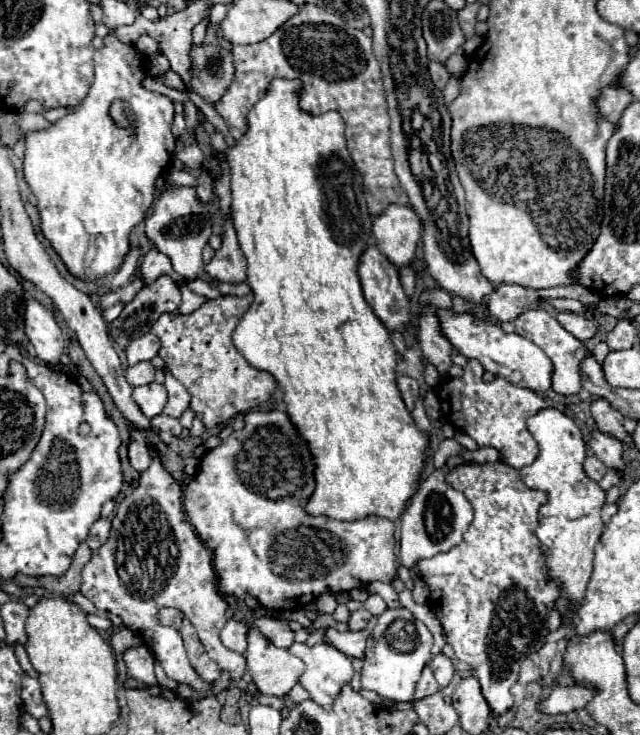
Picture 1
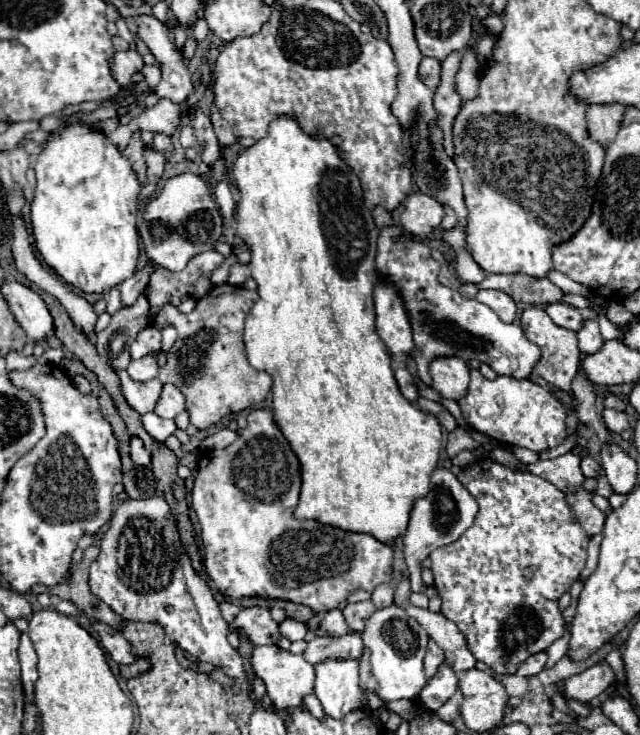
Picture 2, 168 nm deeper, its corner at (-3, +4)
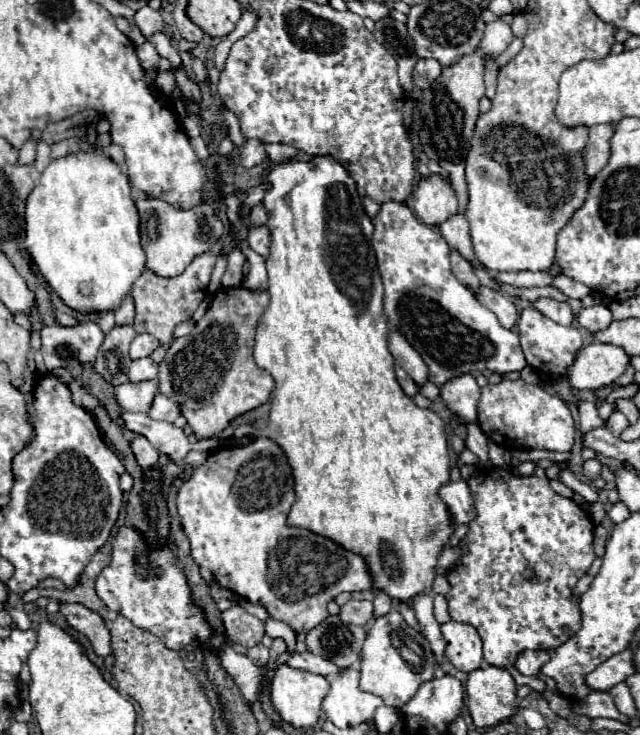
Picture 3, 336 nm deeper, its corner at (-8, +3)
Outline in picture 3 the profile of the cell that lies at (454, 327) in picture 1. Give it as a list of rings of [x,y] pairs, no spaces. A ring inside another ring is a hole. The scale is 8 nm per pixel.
[[[397,201],[383,203],[379,213],[371,221],[375,225],[371,243],[375,249],[377,267],[379,267],[379,273],[383,279],[383,287],[385,287],[387,321],[423,357],[425,365],[429,367],[431,383],[441,387],[459,375],[475,373],[475,369],[479,369],[479,367],[503,375],[503,373],[521,371],[527,365],[523,351],[519,347],[519,335],[515,331],[503,329],[499,325],[495,313],[491,313],[487,307],[483,307],[477,301],[475,293],[455,279],[455,275],[451,271],[451,263],[449,263],[451,249],[433,227],[419,221],[415,217],[415,213],[405,203],[397,203]]]

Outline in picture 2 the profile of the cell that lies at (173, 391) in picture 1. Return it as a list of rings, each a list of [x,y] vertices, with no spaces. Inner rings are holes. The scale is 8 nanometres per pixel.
[[[164,384],[154,412],[162,418],[174,418],[176,414],[180,414],[184,410],[184,402],[186,402],[184,394],[174,384]]]

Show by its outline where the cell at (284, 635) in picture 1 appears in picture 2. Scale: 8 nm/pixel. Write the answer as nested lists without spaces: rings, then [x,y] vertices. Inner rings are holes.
[[[260,606],[244,608],[234,618],[230,628],[244,630],[248,638],[252,640],[252,644],[276,644],[282,638],[278,622],[272,620],[268,608],[260,608]]]

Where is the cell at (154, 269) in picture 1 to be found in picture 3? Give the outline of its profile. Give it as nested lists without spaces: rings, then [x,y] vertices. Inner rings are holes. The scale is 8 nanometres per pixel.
[[[129,295],[121,303],[121,307],[115,311],[115,323],[117,325],[131,325],[133,323],[133,317],[135,317],[135,309],[133,309],[133,299]]]

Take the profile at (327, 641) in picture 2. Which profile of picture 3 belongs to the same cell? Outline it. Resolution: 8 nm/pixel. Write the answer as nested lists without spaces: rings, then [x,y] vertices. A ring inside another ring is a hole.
[[[309,651],[297,655],[293,653],[287,659],[287,665],[293,669],[301,669],[301,671],[309,671],[309,673],[317,673],[323,677],[331,677],[339,673],[339,667],[335,667],[335,663],[327,663],[327,659],[319,659],[317,655],[311,655]]]

